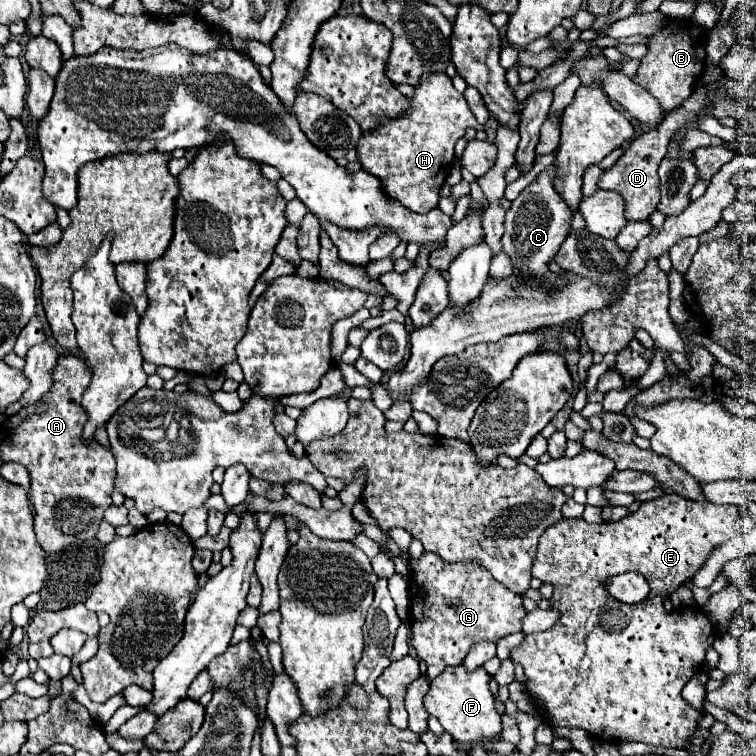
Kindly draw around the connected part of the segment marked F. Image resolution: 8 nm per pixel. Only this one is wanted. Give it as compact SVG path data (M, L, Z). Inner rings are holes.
M462 665L446 667L432 683L430 691L424 697L424 707L430 715L434 715L444 731L448 731L458 743L472 743L478 745L484 739L500 737L502 733L502 719L496 711L494 695L488 687L490 675L480 667L478 671L466 671Z

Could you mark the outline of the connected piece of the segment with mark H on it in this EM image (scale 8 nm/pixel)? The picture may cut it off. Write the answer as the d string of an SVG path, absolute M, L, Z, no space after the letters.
M446 73L422 75L410 109L396 121L382 125L376 133L362 135L358 143L358 161L362 169L376 175L386 193L398 199L414 213L428 213L438 207L440 187L450 175L454 163L454 145L468 127L480 129L462 93L452 85Z

